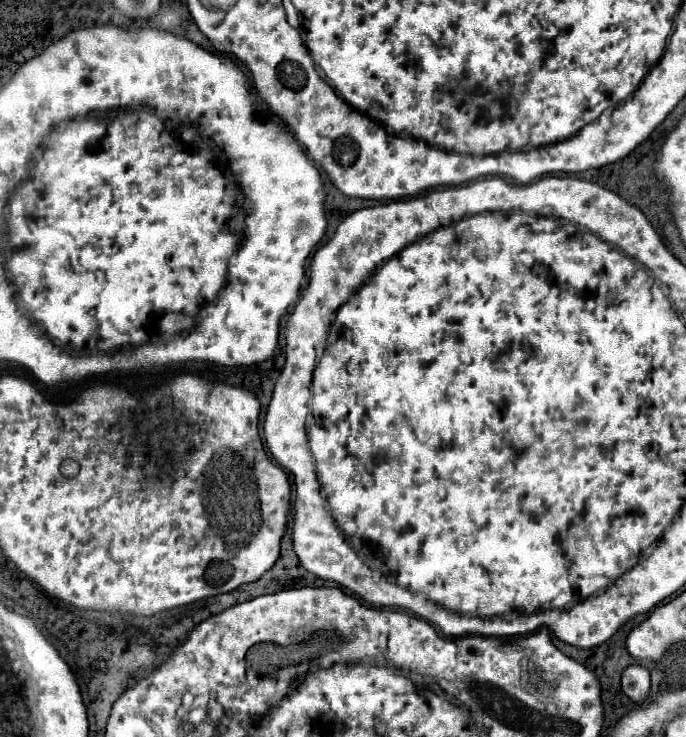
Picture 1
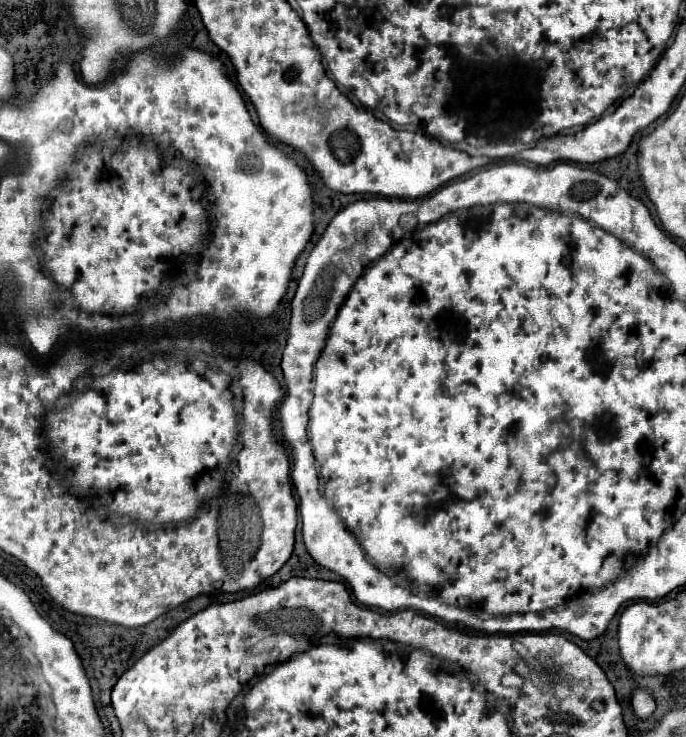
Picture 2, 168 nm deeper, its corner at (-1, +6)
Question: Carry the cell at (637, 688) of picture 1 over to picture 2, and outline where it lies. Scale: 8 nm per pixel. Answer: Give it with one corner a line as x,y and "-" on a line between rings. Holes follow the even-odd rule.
636,690
634,698
632,698
632,706
634,706
634,714
640,720
648,720
652,716
652,712
656,710
656,704
654,704
652,696
646,694
646,692
642,692
642,690

